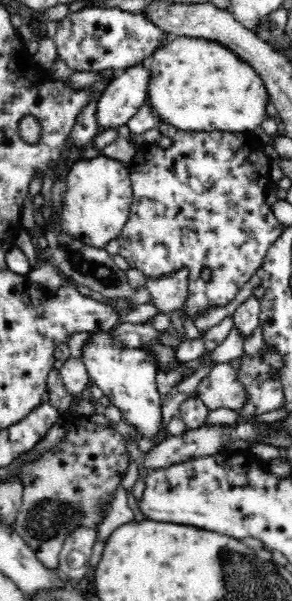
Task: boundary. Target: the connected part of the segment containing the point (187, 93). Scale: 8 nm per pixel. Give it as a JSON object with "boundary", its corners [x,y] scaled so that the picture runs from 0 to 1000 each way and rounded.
{"boundary":[[[637,60],[589,62],[527,87],[503,108],[514,113],[514,143],[500,170],[534,183],[534,190],[616,216],[860,220],[918,196],[911,180],[928,166],[904,131],[856,105],[760,72]]]}

